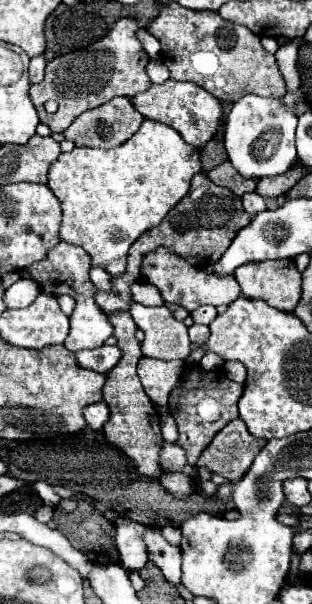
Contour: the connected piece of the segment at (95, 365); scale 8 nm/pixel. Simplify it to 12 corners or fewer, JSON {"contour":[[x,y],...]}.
{"contour":[[107,345],[77,353],[77,363],[109,373],[121,351]]}

